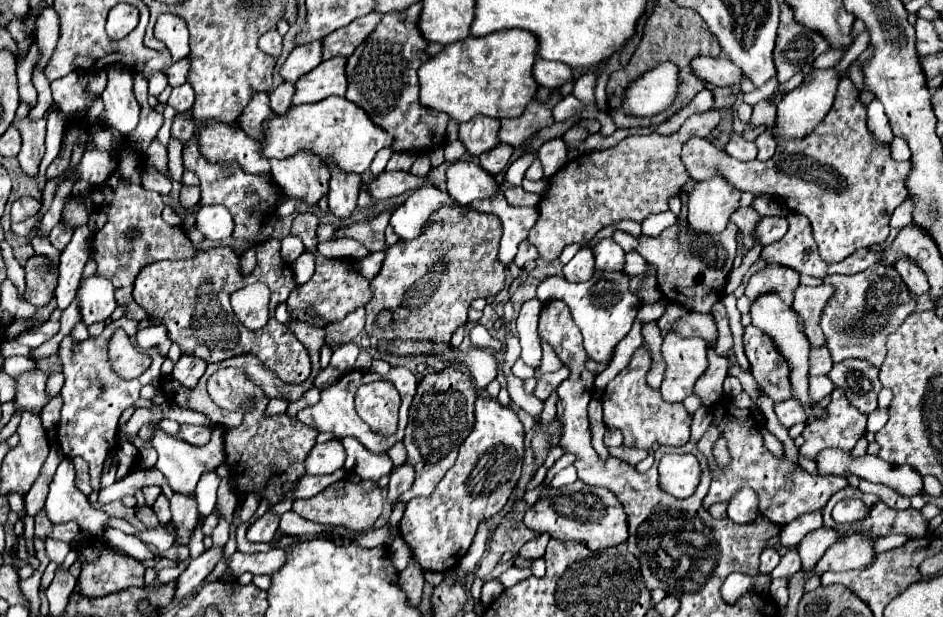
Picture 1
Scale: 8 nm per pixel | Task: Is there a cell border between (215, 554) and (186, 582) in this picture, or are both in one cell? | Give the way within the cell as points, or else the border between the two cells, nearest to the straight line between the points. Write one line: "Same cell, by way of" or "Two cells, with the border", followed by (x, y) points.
Same cell, by way of (192, 581)

